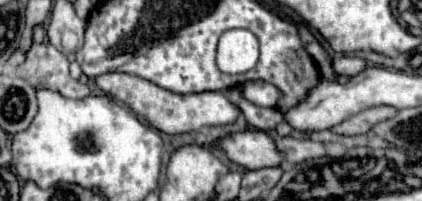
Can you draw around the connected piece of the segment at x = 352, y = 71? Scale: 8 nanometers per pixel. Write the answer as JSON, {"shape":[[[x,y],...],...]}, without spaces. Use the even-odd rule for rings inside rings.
{"shape":[[[339,57],[339,59],[333,59],[331,65],[333,65],[335,73],[349,75],[349,77],[353,77],[353,75],[361,73],[363,69],[367,69],[367,63],[359,57]]]}

